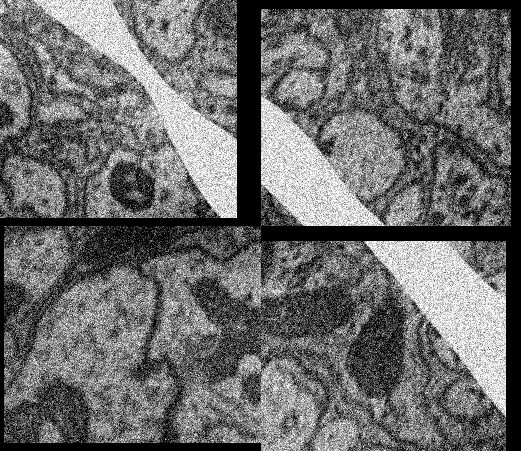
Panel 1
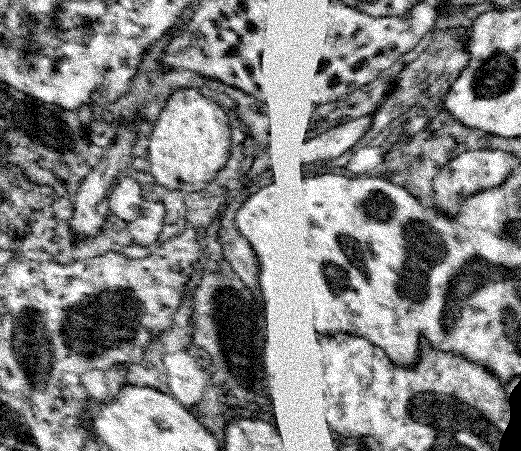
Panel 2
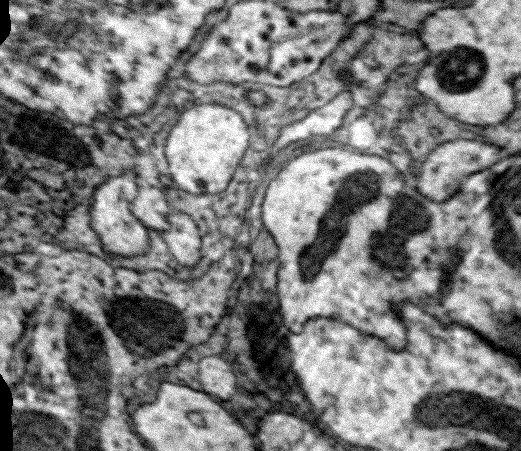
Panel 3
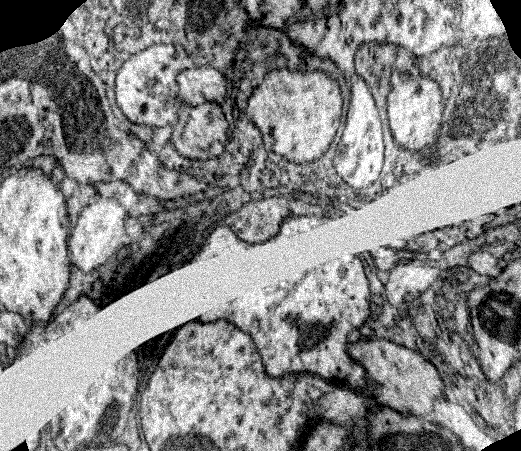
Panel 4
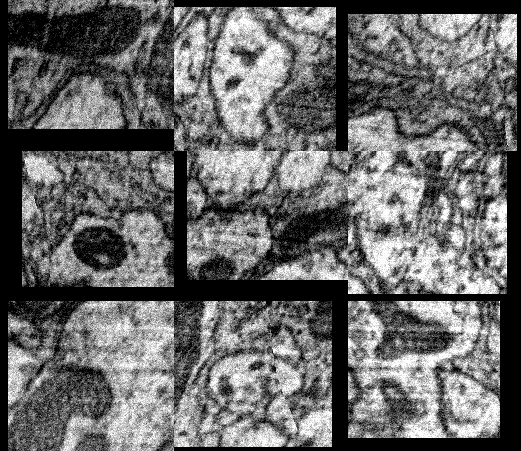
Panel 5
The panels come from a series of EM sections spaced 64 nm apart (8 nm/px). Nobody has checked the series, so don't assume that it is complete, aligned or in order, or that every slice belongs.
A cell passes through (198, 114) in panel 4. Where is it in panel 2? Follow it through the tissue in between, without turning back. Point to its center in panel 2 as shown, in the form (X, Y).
(145, 227)

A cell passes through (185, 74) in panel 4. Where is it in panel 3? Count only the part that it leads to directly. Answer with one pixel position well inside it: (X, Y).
(151, 209)

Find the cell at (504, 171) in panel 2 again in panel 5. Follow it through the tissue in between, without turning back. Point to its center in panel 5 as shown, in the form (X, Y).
(471, 409)

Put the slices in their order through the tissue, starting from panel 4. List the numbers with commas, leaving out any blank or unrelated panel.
4, 5, 1, 3, 2

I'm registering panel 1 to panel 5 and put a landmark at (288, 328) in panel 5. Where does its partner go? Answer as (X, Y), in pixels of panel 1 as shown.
(305, 30)

